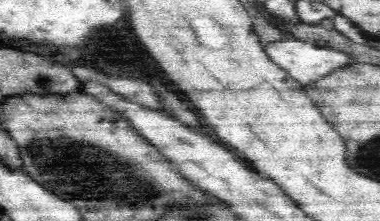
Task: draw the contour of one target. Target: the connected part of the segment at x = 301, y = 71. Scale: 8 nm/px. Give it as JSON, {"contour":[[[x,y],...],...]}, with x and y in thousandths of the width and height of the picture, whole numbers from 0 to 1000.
{"contour":[[[732,172],[716,190],[684,190],[689,231],[700,240],[700,258],[726,299],[747,312],[779,371],[792,385],[811,380],[853,335],[863,335],[874,308],[889,308],[900,290],[913,290],[918,276],[932,276],[916,249],[897,235],[884,235],[863,213],[839,213],[824,190],[774,172]]]}

